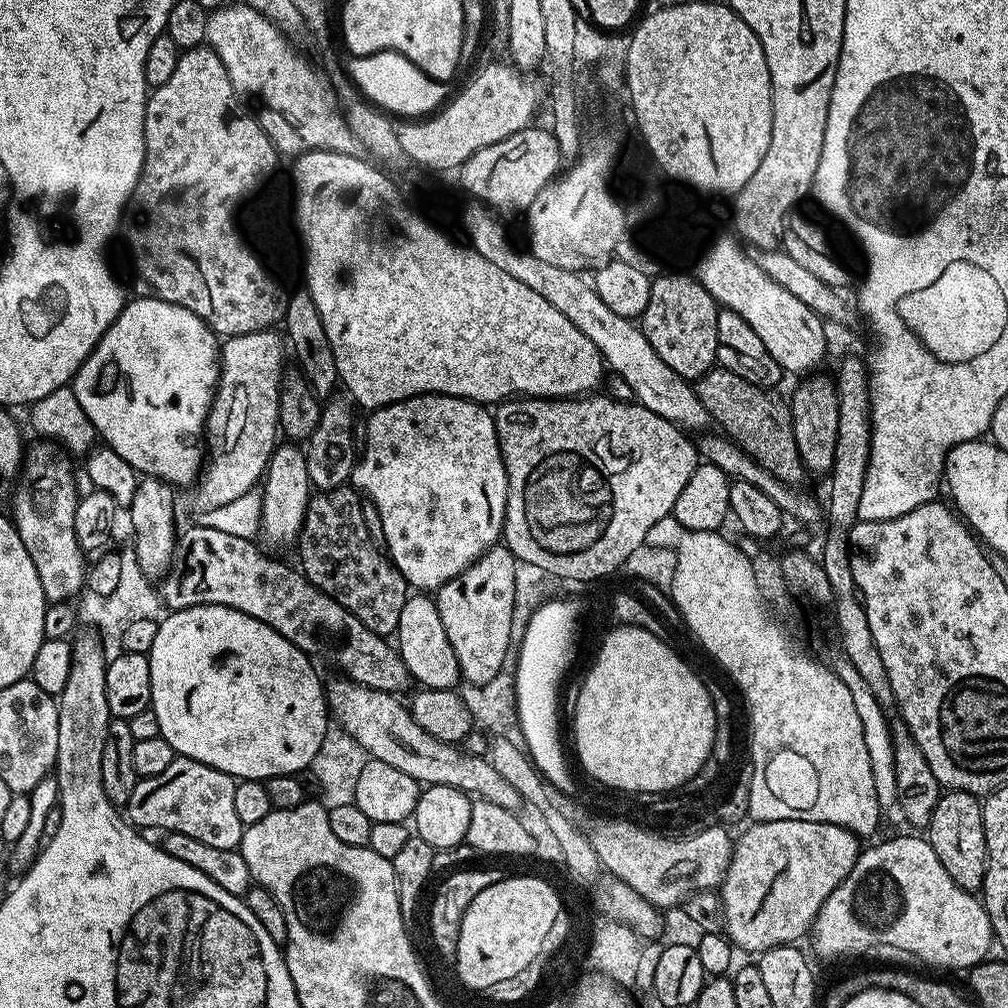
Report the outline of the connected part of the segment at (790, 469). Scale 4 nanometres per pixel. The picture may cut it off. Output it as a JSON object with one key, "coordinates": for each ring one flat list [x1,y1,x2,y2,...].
{"coordinates":[[719,366,701,376,695,385,702,406,712,416,713,421,721,424,723,431,735,440,758,466,762,466,774,478,789,486,799,485,806,476,806,469,794,442,792,410,775,396,775,391,751,384,746,378]]}

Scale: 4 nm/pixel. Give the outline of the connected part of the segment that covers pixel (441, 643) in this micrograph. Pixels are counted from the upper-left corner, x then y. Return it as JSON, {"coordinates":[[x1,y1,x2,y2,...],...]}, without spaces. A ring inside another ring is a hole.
{"coordinates":[[423,593,409,595,399,614,398,626,394,633,396,649,408,670,409,677,423,688,455,689,461,681,460,667,454,648,442,625,441,615,438,614,436,601]]}

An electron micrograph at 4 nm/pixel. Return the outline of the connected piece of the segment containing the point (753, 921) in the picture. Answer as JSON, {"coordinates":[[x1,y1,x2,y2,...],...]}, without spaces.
{"coordinates":[[761,820,749,823,749,828,732,845,729,868,718,888,724,903,724,932,737,949,759,954,783,944,795,945,809,935,816,915,826,898,854,870,854,862,862,851,861,841,850,830,837,824,806,822,805,820]]}

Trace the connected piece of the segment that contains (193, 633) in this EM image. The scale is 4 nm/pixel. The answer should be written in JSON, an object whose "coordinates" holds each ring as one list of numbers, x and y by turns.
{"coordinates":[[213,604,172,610,169,617,158,624,158,635,154,637,154,646,150,646,146,655,150,662,150,686,152,687,150,707,154,710,154,714,158,714,160,735,166,742,170,742,170,746,174,746,174,750,179,755,208,764,211,768,222,770,227,776,233,778,266,781,278,774,290,776,303,773,303,768,305,771,311,765,314,754,318,754,318,746,322,746,322,738,330,727,330,709,326,699,325,685,322,680,320,684,320,676,312,665,315,663,308,653,294,646,286,638,282,638,282,634,266,626,266,622,258,622,258,618,250,618,250,614,242,614,233,608]]}

